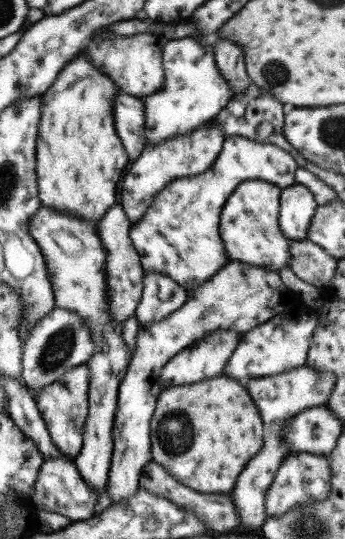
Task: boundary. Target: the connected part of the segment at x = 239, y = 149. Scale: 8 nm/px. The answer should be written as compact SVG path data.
M244 135L225 137L220 153L215 162L205 172L195 176L177 178L166 184L154 196L149 208L137 222L131 223L128 235L139 257L140 268L145 272L158 272L169 277L173 283L179 284L186 291L191 291L213 276L229 260L221 242L218 222L220 212L232 190L243 181L264 180L280 189L295 183L293 171L296 162L285 152L271 143L255 142Z

